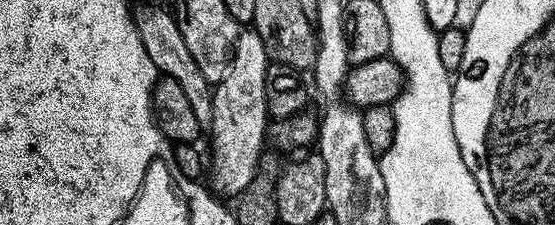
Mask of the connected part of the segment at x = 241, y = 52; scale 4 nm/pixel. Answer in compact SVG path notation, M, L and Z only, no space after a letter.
M245 29L236 42L236 50L232 54L228 73L214 90L214 120L210 127L210 133L212 133L212 158L210 154L212 182L210 181L210 186L217 195L243 194L246 188L250 188L260 167L260 161L264 159L266 153L264 142L266 146L270 138L270 119L266 104L266 72L269 65L270 59L266 52L266 44L262 44L262 36L258 36L255 29Z

